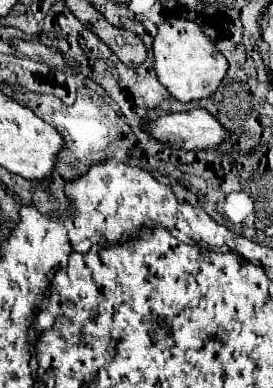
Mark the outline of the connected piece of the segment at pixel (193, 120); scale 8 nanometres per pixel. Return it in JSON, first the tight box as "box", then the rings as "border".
{"box":[147,108,233,150],"border":[[[199,108],[165,114],[147,124],[147,130],[151,130],[157,140],[177,150],[209,150],[233,136],[233,132],[229,132],[211,112]]]}

